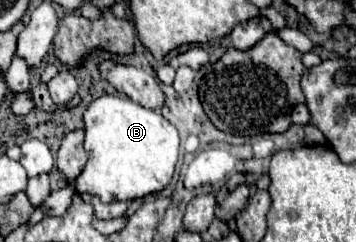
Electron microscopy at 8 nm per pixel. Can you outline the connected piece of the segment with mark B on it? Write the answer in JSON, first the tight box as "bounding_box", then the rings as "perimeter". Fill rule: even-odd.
{"bounding_box":[74,95,178,203],"perimeter":[[[102,95],[84,111],[88,163],[74,187],[78,193],[98,195],[102,203],[132,201],[158,193],[170,185],[178,161],[178,131],[160,111],[146,109],[128,97]]]}

